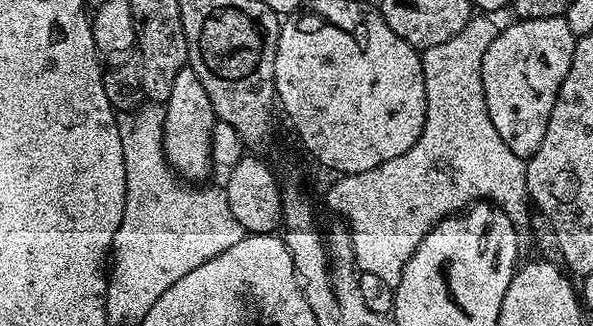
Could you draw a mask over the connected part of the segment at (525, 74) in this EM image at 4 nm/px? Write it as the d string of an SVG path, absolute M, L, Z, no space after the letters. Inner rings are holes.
M565 16L531 21L518 19L513 23L515 25L499 31L496 39L492 39L492 47L484 51L482 82L492 127L496 127L512 155L528 159L540 151L540 143L544 143L544 131L548 131L548 119L560 83L564 83L568 67L572 67L576 38Z

